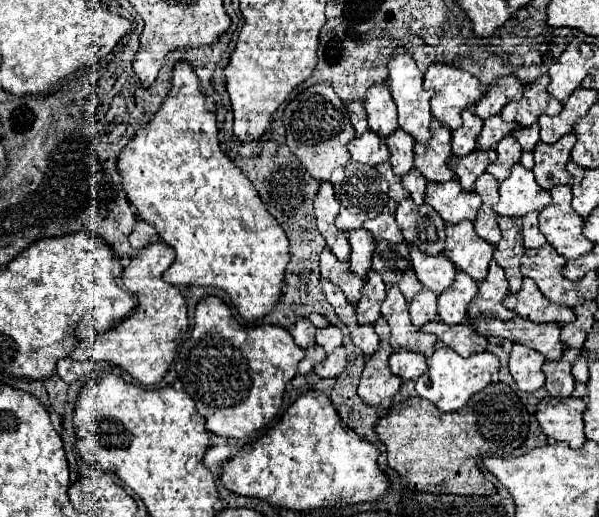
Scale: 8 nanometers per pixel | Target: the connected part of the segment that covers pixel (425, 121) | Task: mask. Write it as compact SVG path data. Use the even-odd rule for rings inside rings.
M397 50L395 58L389 62L389 90L391 96L399 108L399 126L409 132L415 142L419 144L429 144L431 132L429 132L429 124L431 124L431 110L429 110L429 98L431 92L423 88L423 74L419 72L415 60L405 52L405 50Z

